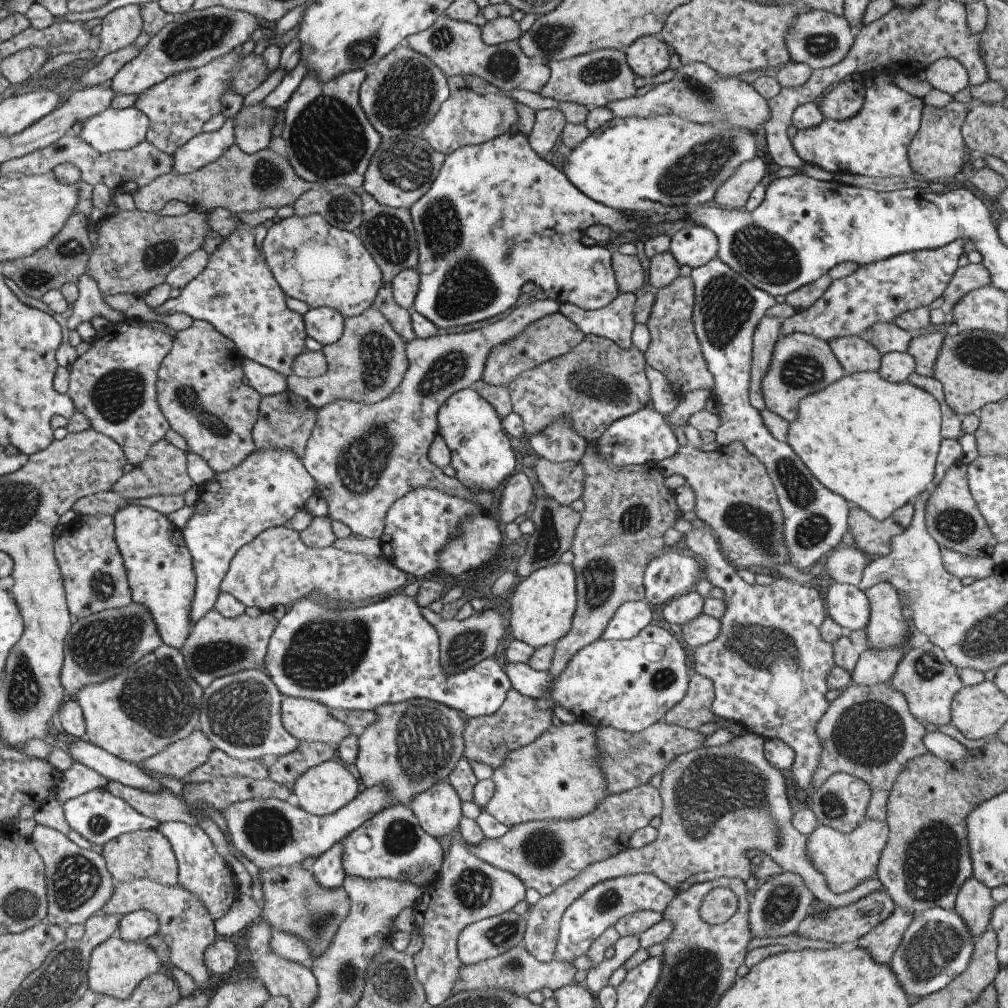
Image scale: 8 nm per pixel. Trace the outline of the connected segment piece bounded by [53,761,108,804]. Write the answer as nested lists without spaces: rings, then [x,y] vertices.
[[[73,761],[72,765],[58,777],[53,796],[59,804],[62,804],[87,791],[105,788],[107,781],[104,776],[97,774],[88,766]]]

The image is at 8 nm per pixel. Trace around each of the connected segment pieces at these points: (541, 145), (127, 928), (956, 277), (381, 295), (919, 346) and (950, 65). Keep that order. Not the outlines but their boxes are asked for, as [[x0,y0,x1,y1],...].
[[528,109,565,157],[117,911,158,943],[942,263,989,311],[372,282,415,342],[907,328,943,377],[924,57,969,97]]

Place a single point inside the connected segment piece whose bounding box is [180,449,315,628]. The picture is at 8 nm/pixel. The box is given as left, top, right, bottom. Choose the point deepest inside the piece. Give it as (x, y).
(269, 486)

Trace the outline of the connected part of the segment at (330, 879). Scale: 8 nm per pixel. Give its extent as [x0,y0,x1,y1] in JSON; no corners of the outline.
[311,842,345,889]

